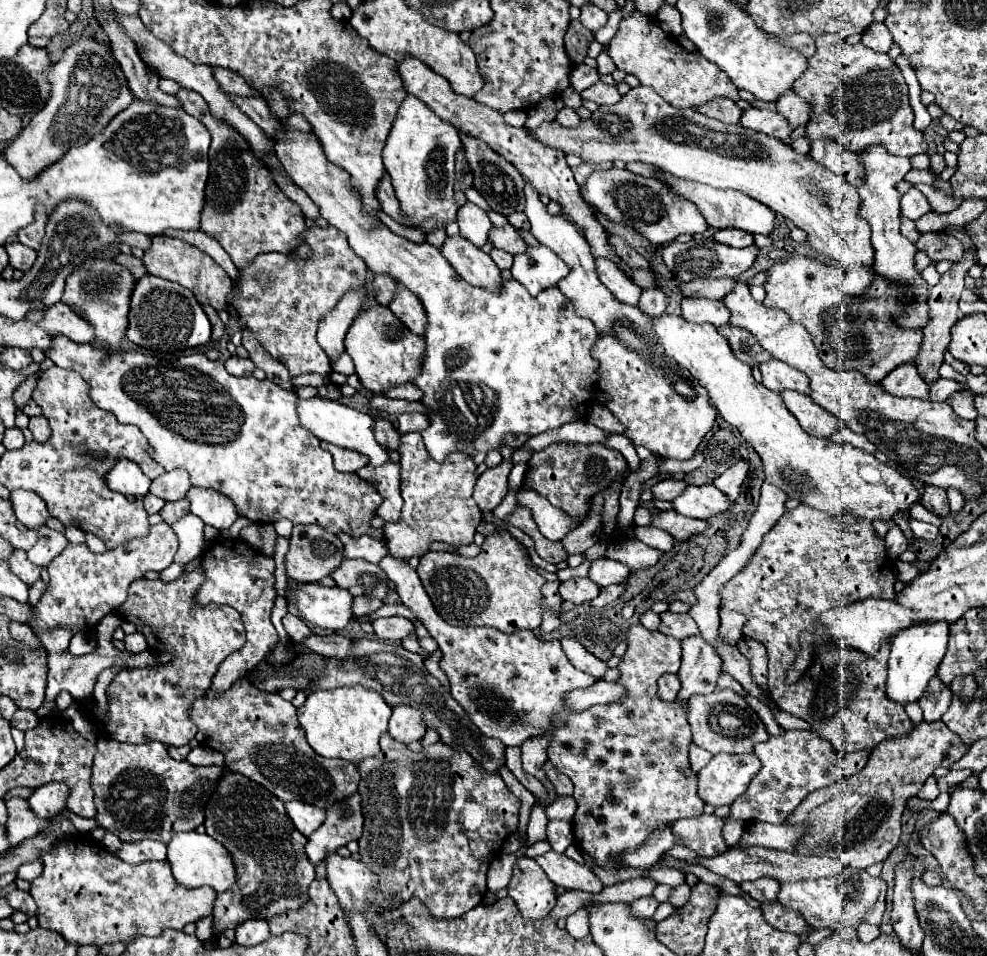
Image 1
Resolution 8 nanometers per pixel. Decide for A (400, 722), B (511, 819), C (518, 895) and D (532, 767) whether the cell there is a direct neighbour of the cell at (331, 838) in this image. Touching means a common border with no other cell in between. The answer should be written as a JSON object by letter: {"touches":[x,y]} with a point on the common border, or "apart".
{"A":"apart","B":{"touches":[361,814]},"C":"apart","D":"apart"}

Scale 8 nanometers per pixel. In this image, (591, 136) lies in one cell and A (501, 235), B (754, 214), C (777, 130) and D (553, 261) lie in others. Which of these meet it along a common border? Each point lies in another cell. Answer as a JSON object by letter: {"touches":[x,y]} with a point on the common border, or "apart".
{"A":"apart","B":{"touches":[720,188]},"C":{"touches":[761,132]},"D":"apart"}

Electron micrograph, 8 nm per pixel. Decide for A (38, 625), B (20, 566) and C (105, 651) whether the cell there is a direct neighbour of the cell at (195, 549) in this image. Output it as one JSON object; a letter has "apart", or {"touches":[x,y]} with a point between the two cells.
{"A":{"touches":[177,540]},"B":"apart","C":"apart"}

